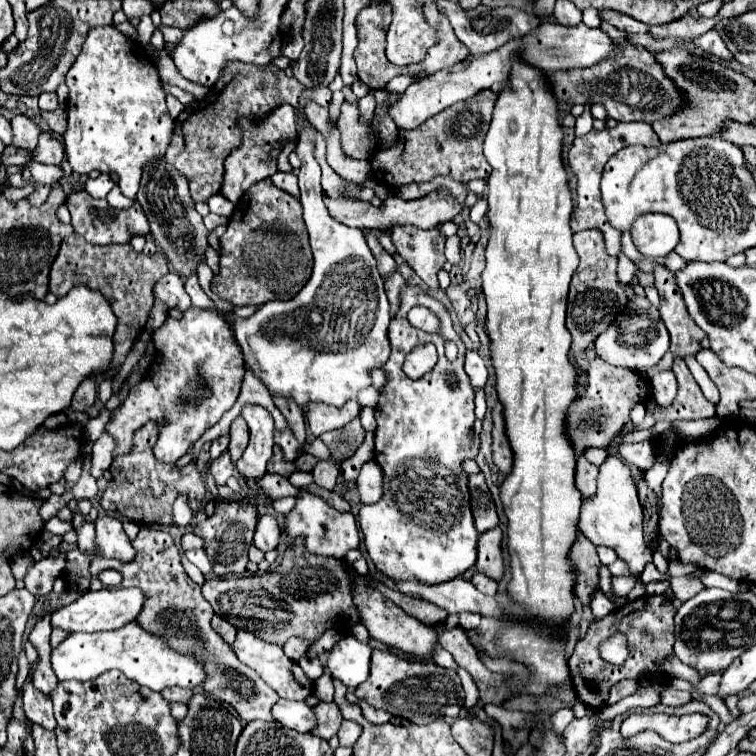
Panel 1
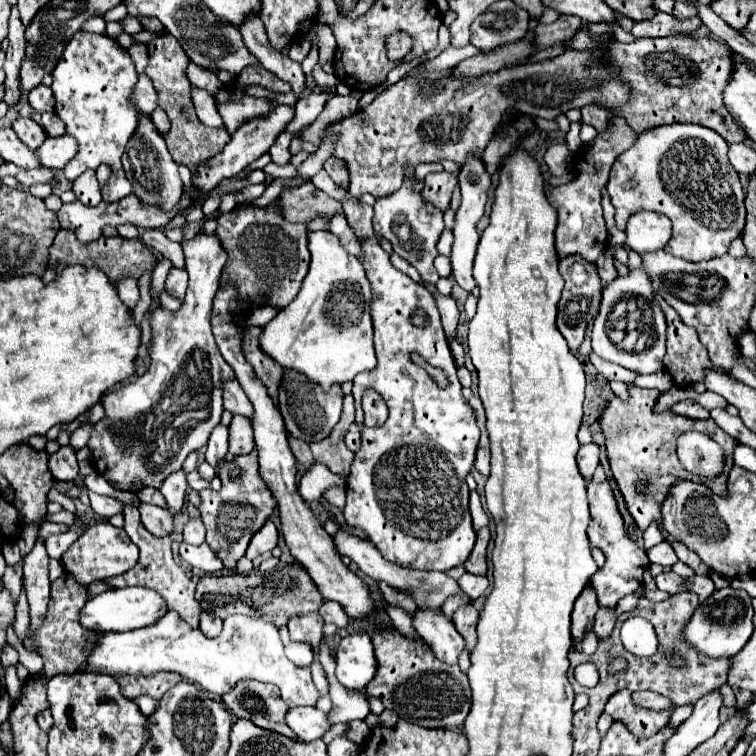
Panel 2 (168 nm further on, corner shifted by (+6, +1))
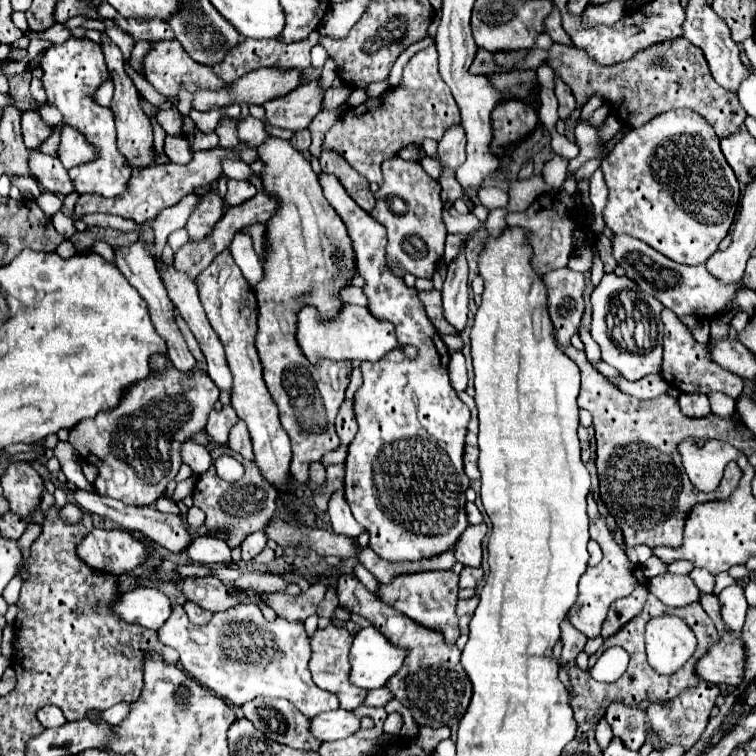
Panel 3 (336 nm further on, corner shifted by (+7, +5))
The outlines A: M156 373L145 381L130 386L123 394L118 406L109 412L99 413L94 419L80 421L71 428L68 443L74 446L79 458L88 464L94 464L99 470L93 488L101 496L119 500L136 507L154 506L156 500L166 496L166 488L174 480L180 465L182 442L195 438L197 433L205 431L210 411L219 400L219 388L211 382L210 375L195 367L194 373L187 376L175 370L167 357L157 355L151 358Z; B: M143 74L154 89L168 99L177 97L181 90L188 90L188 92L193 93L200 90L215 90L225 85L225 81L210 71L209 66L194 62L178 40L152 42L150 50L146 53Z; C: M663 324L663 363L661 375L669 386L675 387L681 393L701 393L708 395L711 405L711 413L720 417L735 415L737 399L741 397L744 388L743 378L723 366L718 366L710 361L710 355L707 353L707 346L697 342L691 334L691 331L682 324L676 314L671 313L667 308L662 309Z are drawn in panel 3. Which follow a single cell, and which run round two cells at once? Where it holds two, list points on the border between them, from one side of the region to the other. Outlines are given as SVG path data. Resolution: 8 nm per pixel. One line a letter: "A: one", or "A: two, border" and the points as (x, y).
A: one
B: one
C: two, border (708, 395), (714, 391), (723, 392), (735, 400)

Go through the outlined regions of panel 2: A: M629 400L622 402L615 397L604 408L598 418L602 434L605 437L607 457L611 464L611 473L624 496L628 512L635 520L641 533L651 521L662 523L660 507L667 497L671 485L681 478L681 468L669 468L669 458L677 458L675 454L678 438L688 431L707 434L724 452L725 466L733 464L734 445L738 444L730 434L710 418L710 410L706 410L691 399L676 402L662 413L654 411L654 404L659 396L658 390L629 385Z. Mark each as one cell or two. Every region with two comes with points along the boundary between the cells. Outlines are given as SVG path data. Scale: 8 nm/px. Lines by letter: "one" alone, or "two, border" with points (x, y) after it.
A: two, border (670, 409), (679, 415), (687, 417), (709, 418)

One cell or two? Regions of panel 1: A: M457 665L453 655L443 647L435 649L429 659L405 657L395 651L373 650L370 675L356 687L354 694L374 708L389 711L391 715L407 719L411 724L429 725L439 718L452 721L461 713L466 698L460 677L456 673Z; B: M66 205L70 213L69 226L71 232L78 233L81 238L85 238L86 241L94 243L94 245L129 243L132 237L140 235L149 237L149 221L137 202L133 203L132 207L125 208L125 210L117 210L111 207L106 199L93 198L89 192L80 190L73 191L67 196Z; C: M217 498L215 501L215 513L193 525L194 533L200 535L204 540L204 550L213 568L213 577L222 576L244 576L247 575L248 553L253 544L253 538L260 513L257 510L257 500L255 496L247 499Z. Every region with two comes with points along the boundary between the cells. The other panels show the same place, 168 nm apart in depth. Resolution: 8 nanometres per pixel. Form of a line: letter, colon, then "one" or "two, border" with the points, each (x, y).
A: two, border (431, 660), (441, 666), (455, 670)
B: one
C: one

